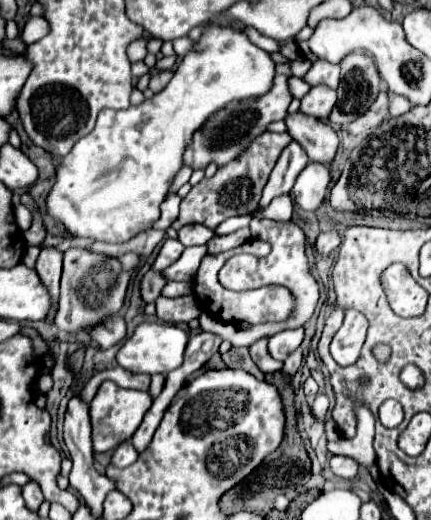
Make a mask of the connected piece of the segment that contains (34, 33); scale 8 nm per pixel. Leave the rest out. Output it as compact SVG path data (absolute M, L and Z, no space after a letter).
M37 16L37 18L29 18L29 20L27 20L27 24L23 26L19 38L21 38L23 42L27 42L27 44L33 44L33 42L37 42L39 38L43 38L47 32L49 32L47 20L41 18L41 16Z

